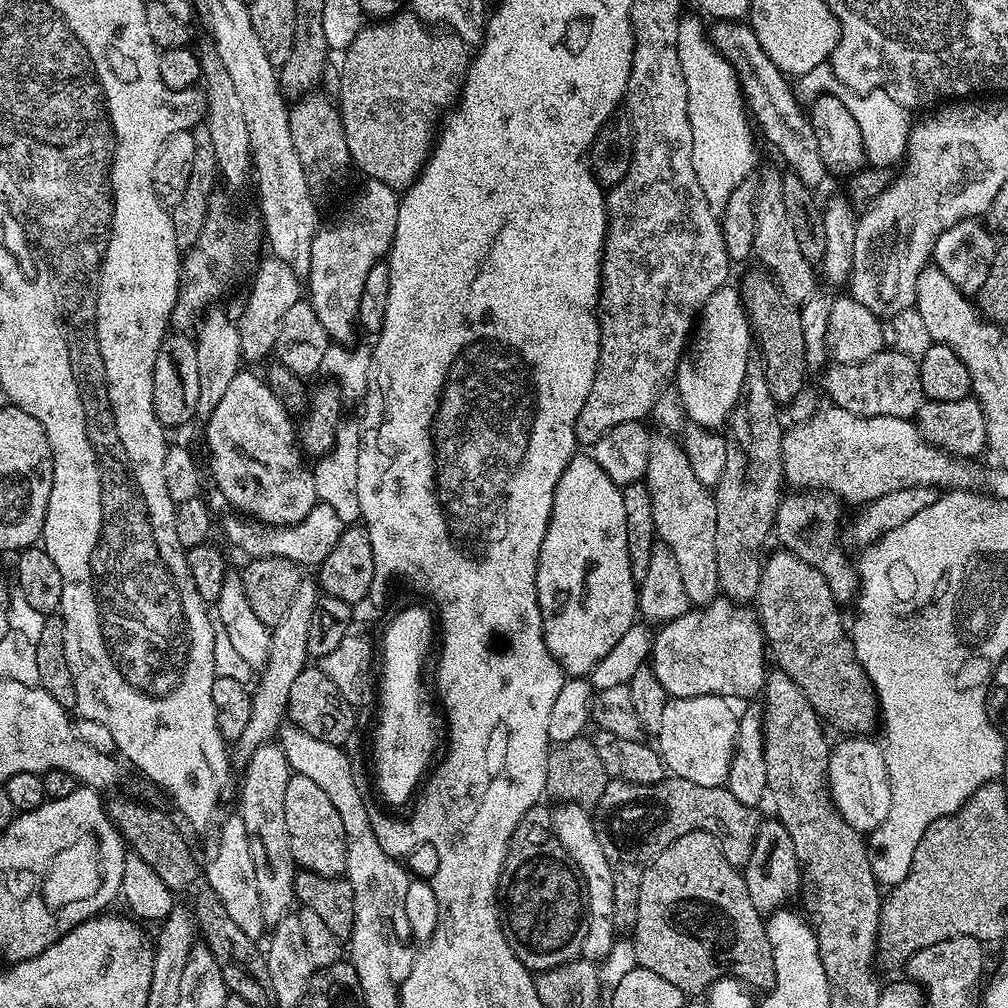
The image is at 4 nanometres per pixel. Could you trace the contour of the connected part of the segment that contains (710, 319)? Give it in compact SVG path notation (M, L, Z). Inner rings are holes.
M725 286L720 288L714 294L710 294L710 298L704 304L698 313L698 323L694 328L694 335L691 337L690 343L687 345L686 351L680 357L680 364L676 367L676 375L674 377L674 385L681 394L681 402L684 407L684 415L693 424L698 424L702 428L709 430L720 430L727 425L728 416L732 412L732 407L738 402L739 392L742 390L743 378L746 376L747 360L754 348L754 329L750 323L749 313L744 311L744 301L740 299L740 290L736 286Z

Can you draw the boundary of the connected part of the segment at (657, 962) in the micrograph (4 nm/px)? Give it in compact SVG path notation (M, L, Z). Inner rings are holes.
M709 832L682 834L682 838L670 842L670 846L666 846L666 850L662 850L662 854L658 854L650 861L642 874L642 882L638 890L638 906L636 907L634 931L636 931L635 963L646 970L654 970L654 974L666 978L666 982L674 982L674 986L678 986L680 991L685 994L700 991L700 993L703 993L712 987L712 983L715 980L721 980L724 976L735 976L737 980L743 980L745 984L751 986L753 989L764 988L763 990L771 990L776 985L772 943L768 937L765 917L754 906L754 902L750 902L750 894L746 890L746 882L743 875L737 871L733 864L726 862L724 852L720 848L720 841L715 836L711 836Z

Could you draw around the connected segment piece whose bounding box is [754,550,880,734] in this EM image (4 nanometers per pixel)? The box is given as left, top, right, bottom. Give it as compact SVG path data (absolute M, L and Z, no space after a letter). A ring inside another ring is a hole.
M777 550L772 557L765 559L763 561L760 570L760 585L756 591L756 599L754 601L755 607L758 609L758 615L760 617L761 627L764 630L764 635L766 637L767 647L776 655L776 660L779 667L787 673L788 677L793 680L796 685L802 690L802 694L806 694L806 698L810 702L810 706L815 710L816 715L820 717L821 721L825 725L837 728L838 731L844 732L840 734L868 734L872 727L877 727L878 717L880 714L880 705L876 699L876 688L870 682L870 678L866 674L866 670L858 662L856 657L856 651L852 645L852 638L849 629L846 627L846 620L840 617L841 605L832 597L832 591L830 586L826 586L826 578L822 578L822 574L814 567L807 565L806 562L798 558L794 553L787 550Z

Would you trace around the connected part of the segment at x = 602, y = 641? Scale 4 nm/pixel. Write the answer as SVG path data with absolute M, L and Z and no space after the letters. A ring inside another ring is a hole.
M577 454L572 457L572 461L566 466L562 478L558 478L556 489L554 490L554 506L552 507L552 517L546 530L546 538L540 547L540 557L538 558L538 570L536 571L536 589L538 590L538 606L542 614L542 626L544 627L544 641L550 650L550 654L560 663L565 673L572 678L584 678L591 673L595 664L602 662L610 650L614 650L614 645L630 626L638 620L638 582L632 577L632 567L630 566L630 554L628 553L628 535L626 534L626 509L622 507L621 485L609 478L606 470L598 466L598 462L593 460L591 455Z

